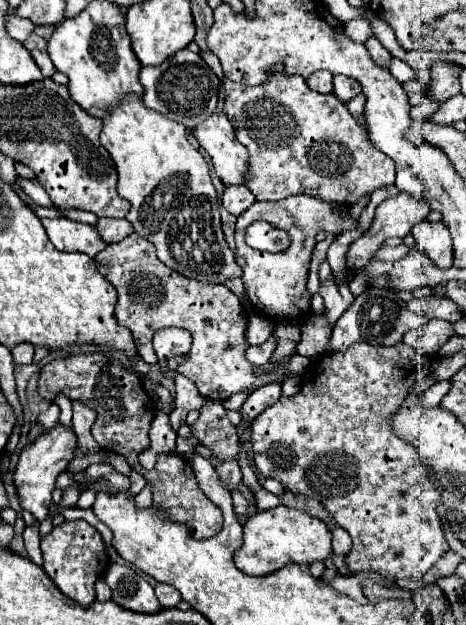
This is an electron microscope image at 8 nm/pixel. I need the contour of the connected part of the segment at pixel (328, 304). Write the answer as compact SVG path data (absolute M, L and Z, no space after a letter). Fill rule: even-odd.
M327 281L325 285L321 285L321 297L325 301L325 313L323 317L335 325L339 321L339 317L351 307L351 303L355 301L355 297L351 295L347 285L339 285L337 281Z

